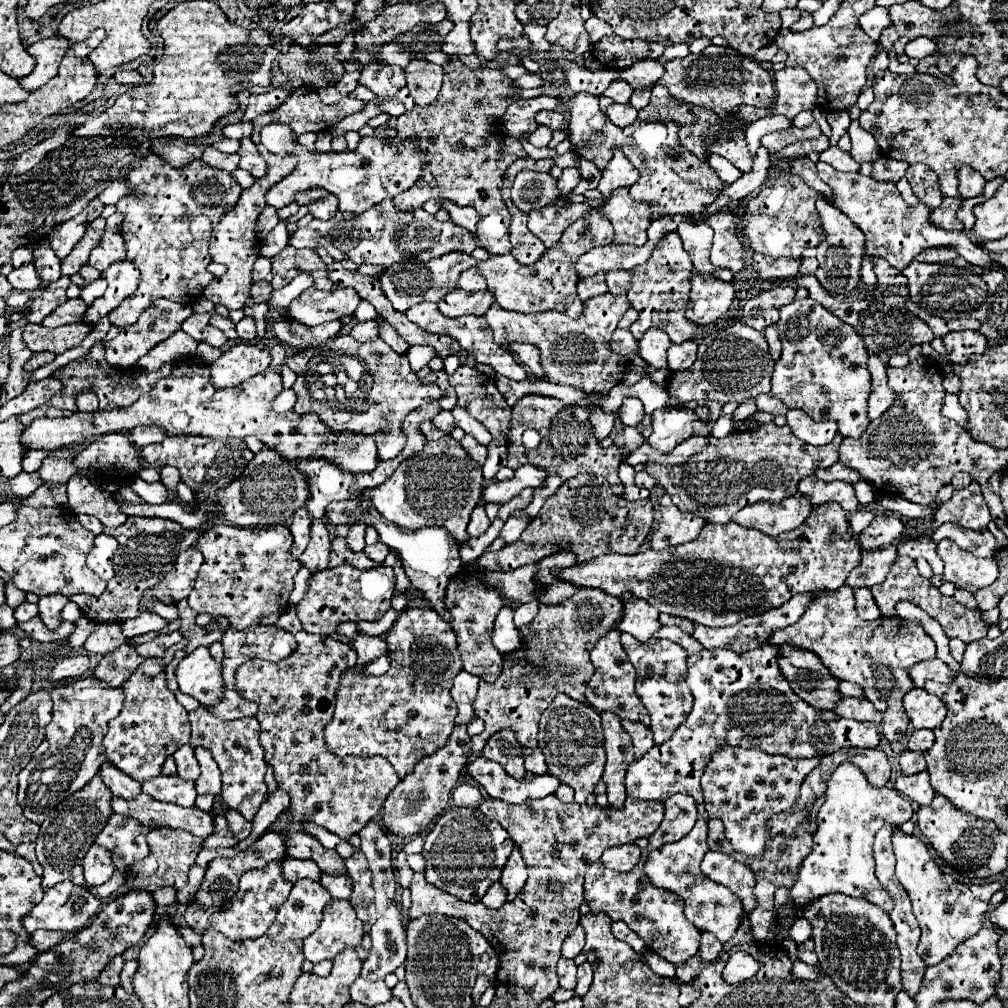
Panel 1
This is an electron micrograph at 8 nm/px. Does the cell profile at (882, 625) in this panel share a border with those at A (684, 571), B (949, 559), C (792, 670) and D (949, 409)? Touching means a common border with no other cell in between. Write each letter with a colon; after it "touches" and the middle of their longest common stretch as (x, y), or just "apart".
A: touches (829, 589)
B: apart
C: touches (815, 655)
D: apart

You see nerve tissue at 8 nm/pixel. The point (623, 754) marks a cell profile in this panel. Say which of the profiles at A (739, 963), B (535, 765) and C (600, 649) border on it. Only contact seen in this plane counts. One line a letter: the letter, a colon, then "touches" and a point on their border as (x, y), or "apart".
A: apart
B: apart
C: touches (612, 712)

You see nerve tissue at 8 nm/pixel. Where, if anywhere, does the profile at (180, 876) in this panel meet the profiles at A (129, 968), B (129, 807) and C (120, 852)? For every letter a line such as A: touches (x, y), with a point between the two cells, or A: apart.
A: apart
B: touches (179, 828)
C: touches (146, 855)

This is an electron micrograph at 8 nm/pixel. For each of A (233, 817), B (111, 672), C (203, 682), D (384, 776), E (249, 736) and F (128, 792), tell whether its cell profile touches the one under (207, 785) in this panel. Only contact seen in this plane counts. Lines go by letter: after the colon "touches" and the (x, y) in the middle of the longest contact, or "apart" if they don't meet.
A: apart
B: apart
C: apart
D: apart
E: touches (215, 763)
F: apart

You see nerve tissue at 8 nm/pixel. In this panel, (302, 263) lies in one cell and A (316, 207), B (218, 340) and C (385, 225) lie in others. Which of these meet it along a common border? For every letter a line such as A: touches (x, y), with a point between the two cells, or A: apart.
A: apart
B: apart
C: touches (301, 248)

